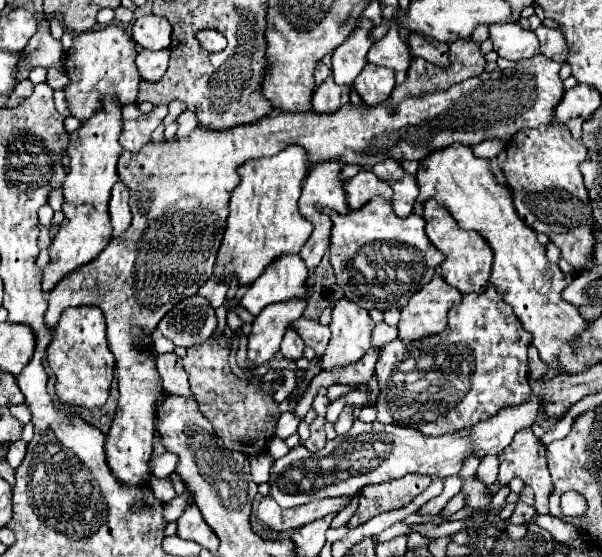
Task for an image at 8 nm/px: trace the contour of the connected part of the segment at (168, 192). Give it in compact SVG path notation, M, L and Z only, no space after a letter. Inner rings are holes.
M534 56L528 60L516 62L512 68L482 72L480 76L468 78L460 84L454 84L446 92L432 92L424 96L408 96L400 104L392 104L390 100L378 106L366 104L346 104L332 114L316 114L316 112L276 112L252 124L240 124L236 128L224 132L212 132L206 128L194 128L190 138L174 138L162 142L148 142L140 152L124 150L120 154L120 180L130 190L130 210L132 210L132 226L120 236L112 238L108 248L100 252L96 260L78 268L70 276L66 276L50 294L48 294L48 312L46 322L50 328L58 324L62 310L68 306L98 306L104 312L108 326L108 344L116 358L118 372L118 388L120 402L110 426L110 432L104 442L106 462L120 480L120 484L142 486L148 482L148 458L152 454L154 442L154 416L156 406L166 394L162 388L162 380L156 372L154 354L140 352L132 346L134 338L130 330L140 326L148 332L156 330L160 318L170 312L180 300L194 296L198 288L212 278L216 254L222 242L222 234L228 218L228 200L234 192L236 184L240 184L238 168L248 160L258 160L262 156L274 156L284 148L296 144L308 152L308 162L328 162L340 160L342 164L358 164L362 168L372 168L384 158L394 160L424 160L428 152L436 148L448 148L454 142L460 144L480 144L484 140L500 140L508 144L512 136L522 128L536 128L540 124L550 124L554 120L554 108L560 104L564 96L564 86L558 76L560 64L548 60L546 56Z

